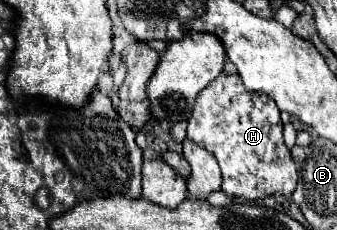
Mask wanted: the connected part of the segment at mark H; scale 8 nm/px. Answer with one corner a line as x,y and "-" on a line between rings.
221,73
199,93
189,117
187,137
217,157
227,195
255,201
273,193
291,195
295,191
297,167
291,151
283,143
279,109
265,93
247,91
239,75

